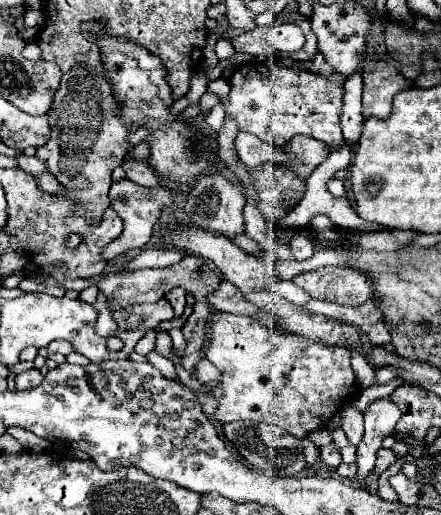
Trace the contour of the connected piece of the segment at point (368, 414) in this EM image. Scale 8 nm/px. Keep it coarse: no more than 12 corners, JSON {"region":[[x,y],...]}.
{"region":[[389,399],[365,411],[357,483],[365,487],[375,453],[393,435],[399,411]]}

